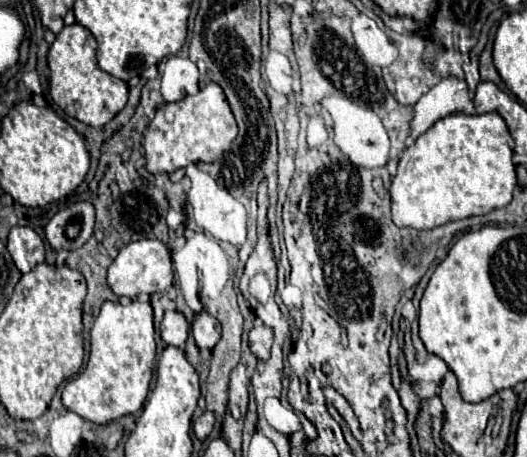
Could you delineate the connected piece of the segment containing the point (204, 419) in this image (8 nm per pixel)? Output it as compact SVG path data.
M205 411L201 417L197 417L193 421L193 433L199 441L205 441L213 429L213 423L215 423L215 415L211 411Z

